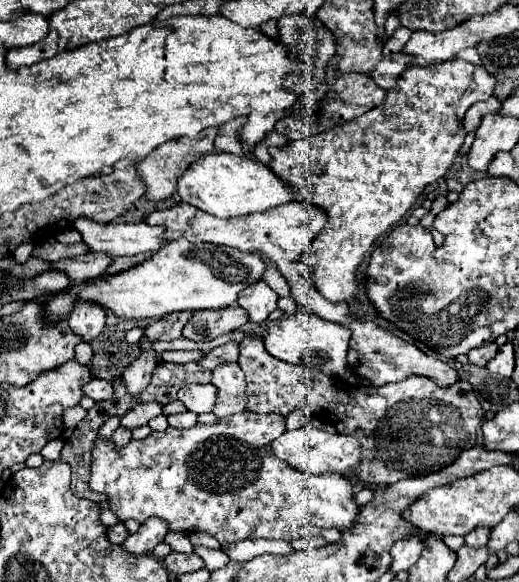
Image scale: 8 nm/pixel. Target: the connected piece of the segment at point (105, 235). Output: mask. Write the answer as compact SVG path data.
M81 216L75 220L73 226L81 232L83 242L91 248L91 252L107 252L109 256L135 256L141 252L153 254L167 244L167 240L163 238L163 234L167 230L163 230L163 226L149 226L145 222L141 222L141 224L97 224L97 222Z

